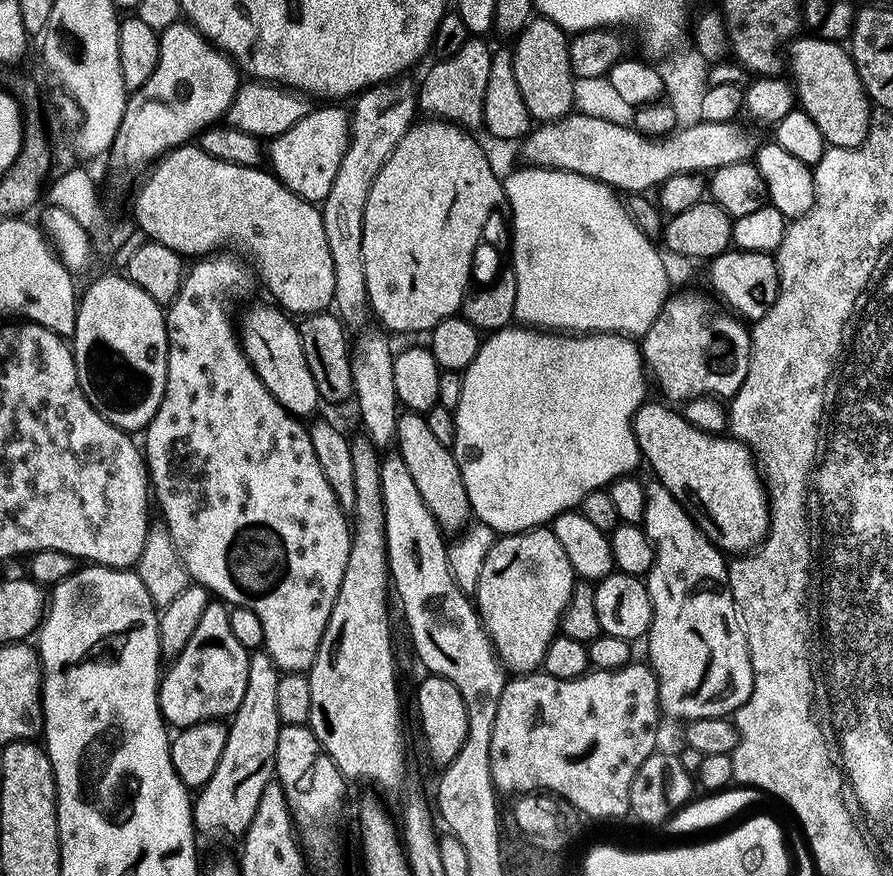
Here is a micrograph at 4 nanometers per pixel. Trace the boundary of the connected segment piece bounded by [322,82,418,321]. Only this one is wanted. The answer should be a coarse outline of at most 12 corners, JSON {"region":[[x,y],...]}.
{"region":[[396,82],[359,93],[322,204],[345,321],[368,308],[368,187],[418,116]]}

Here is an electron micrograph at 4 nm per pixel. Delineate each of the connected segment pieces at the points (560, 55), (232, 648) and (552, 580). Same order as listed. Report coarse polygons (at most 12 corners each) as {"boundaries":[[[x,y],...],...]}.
{"boundaries":[[[543,14],[511,49],[533,121],[573,111],[569,33]],[[210,602],[160,678],[173,729],[231,717],[249,649]],[[548,526],[501,535],[476,611],[512,674],[537,671],[575,570]]]}

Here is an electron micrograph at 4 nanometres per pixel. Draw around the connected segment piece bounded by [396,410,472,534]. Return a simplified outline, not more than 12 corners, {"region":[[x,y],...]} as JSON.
{"region":[[397,415],[399,459],[445,533],[472,507],[451,447],[427,419]]}

